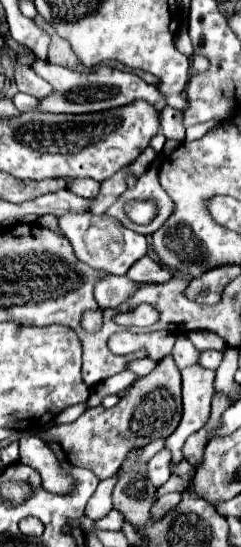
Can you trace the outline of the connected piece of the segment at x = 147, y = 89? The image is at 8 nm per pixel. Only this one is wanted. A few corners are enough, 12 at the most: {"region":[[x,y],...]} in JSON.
{"region":[[36,60],[56,88],[42,112],[90,114],[144,100],[166,106],[156,86],[100,66],[92,74]]}

